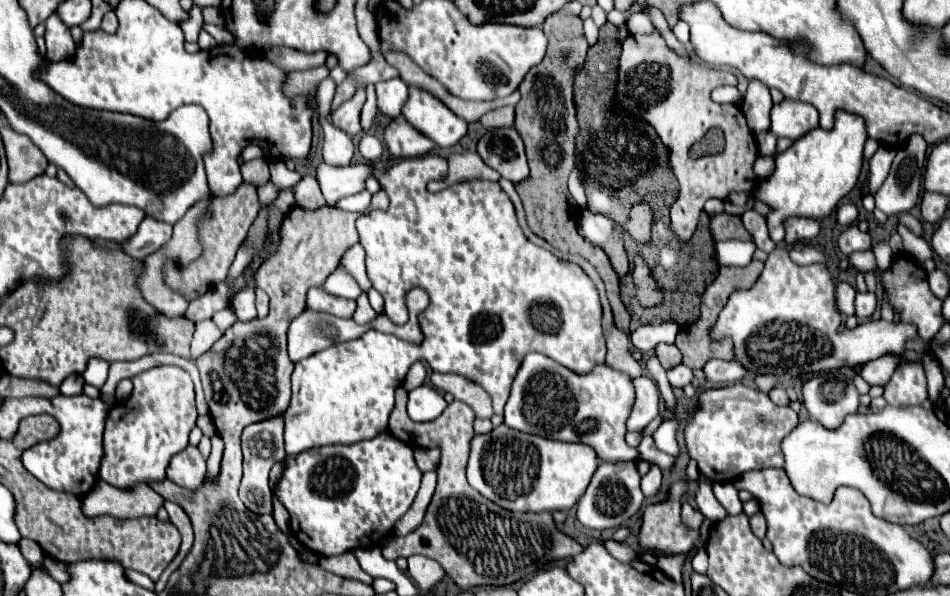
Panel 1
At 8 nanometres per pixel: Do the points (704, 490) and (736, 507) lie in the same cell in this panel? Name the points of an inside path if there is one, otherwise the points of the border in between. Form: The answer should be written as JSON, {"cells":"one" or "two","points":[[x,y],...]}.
{"cells":"two","points":[[711,483],[713,486],[714,495],[716,496],[718,502],[720,502],[720,504],[722,504],[722,506],[726,508],[728,515]]}

